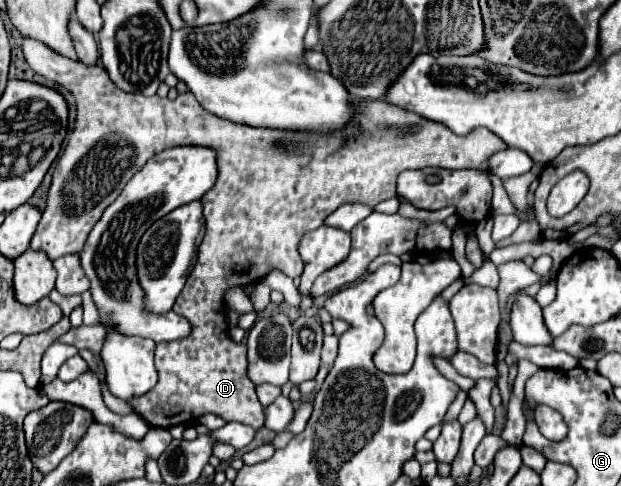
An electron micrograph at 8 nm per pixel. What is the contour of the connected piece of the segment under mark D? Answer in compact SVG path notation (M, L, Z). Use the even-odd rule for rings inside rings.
M24 38L24 44L22 44L22 50L24 50L24 58L26 62L30 64L30 68L44 76L46 80L52 80L60 86L64 86L76 100L76 124L74 124L74 130L70 134L70 140L64 148L64 152L60 154L58 158L58 164L56 164L56 170L52 174L52 184L50 184L50 190L48 190L48 202L46 202L46 208L42 212L42 218L40 218L40 224L30 240L30 248L32 250L40 250L40 252L46 252L46 256L50 260L56 260L60 256L66 256L66 254L76 254L80 252L82 244L86 242L86 236L88 232L92 230L92 224L96 224L104 212L104 208L108 204L112 204L116 200L116 196L124 190L126 182L158 152L166 150L166 148L174 148L174 146L206 146L206 148L214 148L216 150L216 164L218 164L218 178L216 178L216 184L202 196L202 206L204 206L204 220L206 220L206 234L198 246L198 256L196 256L196 264L184 284L184 290L180 292L180 296L176 298L176 304L172 306L172 310L184 318L188 318L188 322L192 324L192 332L190 336L186 336L184 340L172 340L172 342L158 342L154 350L154 362L158 373L158 382L150 392L146 392L144 396L136 396L136 400L130 400L128 404L132 406L132 410L144 418L152 428L172 428L172 426L178 426L178 424L186 424L186 422L192 422L208 412L224 418L226 422L242 422L242 424L250 424L252 428L262 428L264 426L264 412L262 412L262 404L258 402L258 396L254 392L254 384L248 380L248 360L246 360L246 344L236 344L234 340L230 340L228 336L228 324L226 324L226 312L224 312L224 292L228 288L234 288L234 286L250 286L254 284L256 280L262 280L268 272L272 270L280 270L284 272L286 276L290 278L298 278L300 272L302 272L302 260L298 256L298 242L300 242L300 236L310 232L310 230L316 230L318 226L324 224L324 220L342 204L348 204L348 202L360 202L360 204L366 204L366 206L376 206L378 202L382 200L388 200L392 196L396 196L396 176L404 170L410 170L410 168L426 168L426 166L440 166L440 168L448 168L448 170L460 170L460 168L480 168L480 166L486 166L488 162L488 156L492 156L494 152L500 152L504 148L508 148L504 144L504 140L500 140L498 136L492 136L492 132L488 132L488 128L476 128L476 132L468 132L468 136L458 136L454 134L450 128L444 128L444 124L436 124L434 120L424 120L422 116L416 116L414 112L404 112L404 108L396 108L392 104L384 104L384 100L360 100L360 98L352 98L350 104L356 112L356 116L352 116L352 124L348 124L348 128L344 128L344 132L336 132L336 136L320 136L320 132L314 132L314 134L302 134L302 132L280 132L280 130L268 130L268 128L254 128L254 126L248 126L248 124L238 124L238 122L230 122L230 120L224 120L224 118L218 118L210 112L206 112L198 102L196 98L186 92L182 96L178 96L176 100L168 100L168 98L160 98L160 96L142 96L142 94L128 94L120 88L114 86L114 82L108 78L106 70L102 66L94 66L94 68L88 68L84 66L82 62L74 62L66 56L60 56L56 54L54 50L50 50L48 46L36 42L36 40L30 40L30 38ZM270 136L276 138L276 142L270 142Z

